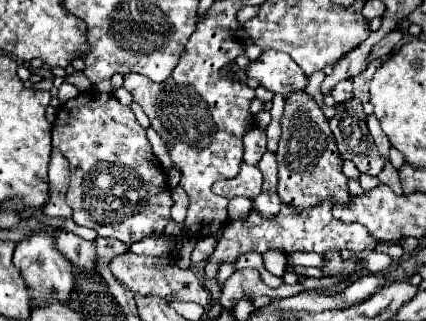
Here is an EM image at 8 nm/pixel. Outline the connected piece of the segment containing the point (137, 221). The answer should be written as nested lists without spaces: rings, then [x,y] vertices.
[[[88,90],[60,104],[52,124],[52,146],[58,148],[70,162],[70,186],[66,192],[66,204],[74,210],[72,220],[76,224],[96,230],[98,236],[116,238],[126,244],[138,242],[146,236],[160,236],[164,232],[172,206],[164,168],[152,154],[146,140],[146,130],[138,124],[134,112],[128,106],[122,106],[114,94]]]

